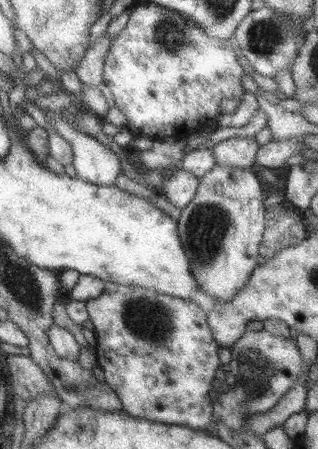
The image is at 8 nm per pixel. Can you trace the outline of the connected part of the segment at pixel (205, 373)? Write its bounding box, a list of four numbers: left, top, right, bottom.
[85,281,222,431]

